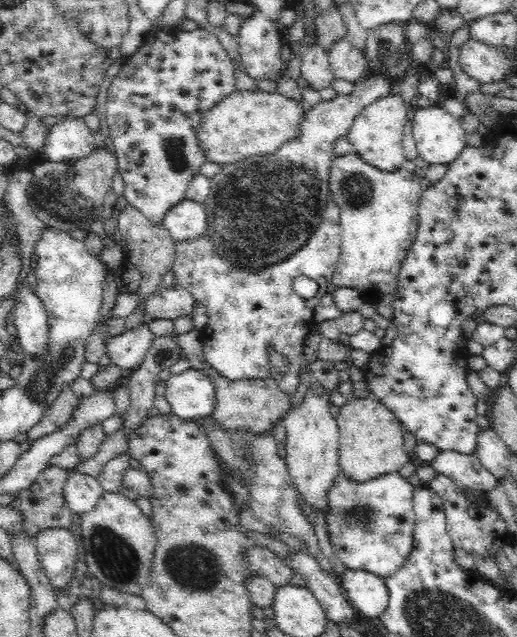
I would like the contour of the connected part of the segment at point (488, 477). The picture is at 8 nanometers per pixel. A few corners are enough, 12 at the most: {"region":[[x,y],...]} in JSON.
{"region":[[441,451],[437,474],[470,491],[489,493],[498,480],[475,457]]}

